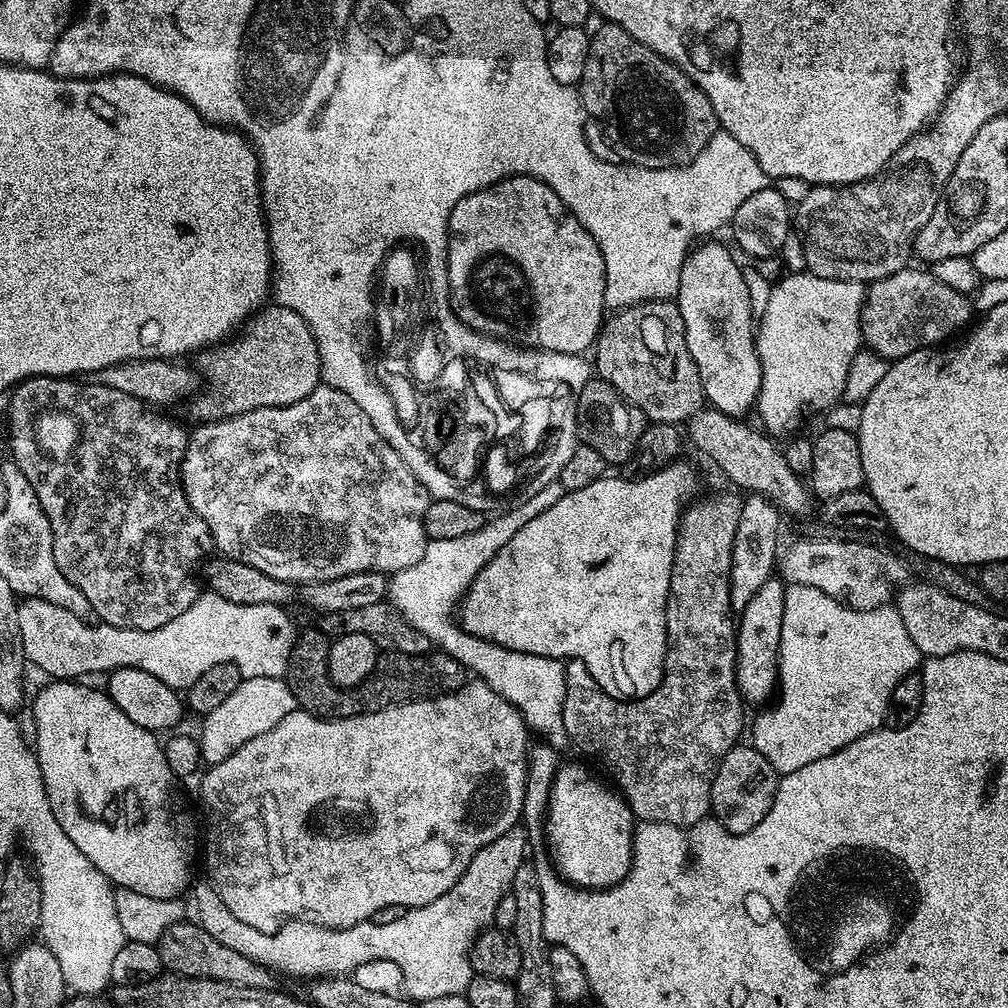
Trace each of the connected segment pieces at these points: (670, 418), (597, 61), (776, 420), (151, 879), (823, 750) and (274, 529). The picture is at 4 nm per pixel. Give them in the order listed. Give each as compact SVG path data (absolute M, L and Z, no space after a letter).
M647 300L641 304L631 304L629 308L613 311L605 319L600 335L596 338L595 352L595 375L607 384L614 385L631 404L644 412L649 421L680 426L697 415L703 409L700 407L705 407L702 378L686 346L682 314L672 300Z
M604 22L601 25L597 32L591 33L590 54L586 54L586 70L582 70L578 85L585 113L604 127L605 138L625 164L637 164L643 168L681 168L694 162L718 130L710 98L706 98L704 91L681 68L662 58L662 54L650 50L650 46L642 46L642 42L626 34L620 24Z
M737 251L736 261L742 270L742 278L746 278L753 317L758 318L755 334L762 366L762 386L758 390L754 412L760 415L759 423L765 433L777 434L786 431L799 418L803 408L828 408L843 394L848 375L852 372L852 363L856 355L862 352L860 315L866 288L858 282L822 278L807 270L784 274L772 288L771 282L752 265L755 264L753 257Z
M53 679L36 696L36 701L32 704L32 720L36 723L36 744L34 740L34 751L36 761L42 770L44 788L48 792L50 810L54 810L54 818L58 818L58 826L66 830L66 838L102 870L102 874L107 880L112 881L116 888L138 891L146 894L147 897L158 899L174 899L183 897L184 887L188 884L188 875L192 872L192 863L198 860L198 824L191 820L184 813L184 804L180 801L178 793L172 789L174 777L170 766L166 762L163 743L158 739L157 733L146 730L138 726L138 722L130 722L126 714L117 704L112 701L107 691L91 688L88 682L77 682L76 680Z
M788 584L784 593L786 610L782 610L778 699L768 706L773 708L765 707L765 712L750 724L751 747L757 748L778 774L799 770L806 762L818 762L818 758L826 758L842 750L842 746L850 746L850 742L876 731L885 723L894 686L922 664L918 646L914 646L914 638L906 634L906 625L896 607L860 612L835 596L814 590L814 586L801 584Z
M323 382L313 392L306 394L302 402L294 402L290 406L250 410L237 416L227 416L224 420L210 420L196 426L194 430L191 429L186 454L180 463L180 485L184 487L184 493L194 514L198 514L202 522L206 522L215 551L221 557L246 562L254 566L254 570L262 570L262 574L270 574L296 586L313 584L315 580L342 578L355 572L395 574L406 566L414 566L424 553L424 515L430 503L428 491L416 481L410 466L402 462L398 450L394 450L394 446L390 446L390 442L386 442L386 438L382 438L382 434L374 430L374 422L366 418L362 406L358 406L358 402L350 398L350 394L342 394L342 390L331 388Z

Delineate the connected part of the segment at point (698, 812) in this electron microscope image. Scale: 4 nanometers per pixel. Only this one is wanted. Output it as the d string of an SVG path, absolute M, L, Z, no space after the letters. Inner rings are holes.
M735 491L716 492L705 500L696 498L681 511L680 525L676 531L676 549L672 555L672 573L670 574L670 590L668 591L668 609L666 610L666 630L668 631L668 653L664 659L664 677L662 682L646 698L641 700L626 701L616 700L608 696L594 682L590 670L580 660L570 660L565 663L566 694L565 705L562 706L562 722L566 726L566 734L569 735L571 743L582 751L597 756L606 767L612 771L615 787L619 789L628 806L632 810L633 817L637 821L649 824L673 824L679 828L689 828L699 820L709 815L712 807L712 776L720 764L720 759L737 747L740 731L745 731L744 708L740 691L736 689L736 629L737 625L733 620L732 603L730 602L730 566L732 565L732 551L734 550L734 534L738 530L738 514L742 514L743 499Z

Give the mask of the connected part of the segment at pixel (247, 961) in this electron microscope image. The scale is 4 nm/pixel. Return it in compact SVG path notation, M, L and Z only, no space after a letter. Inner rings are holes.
M181 922L169 926L162 934L158 947L161 965L169 973L203 980L221 980L243 988L268 990L273 987L274 976L269 969L261 966L257 960L238 954L238 950L230 950L230 946L224 946L222 942L218 942L218 938L210 938L210 934L206 934L206 930L200 927L199 923Z

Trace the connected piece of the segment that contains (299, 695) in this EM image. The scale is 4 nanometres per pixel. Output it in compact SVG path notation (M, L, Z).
M301 631L288 659L286 681L293 691L297 705L311 716L322 720L343 720L346 716L360 716L364 712L377 712L408 700L423 700L446 692L456 692L466 682L466 670L445 652L433 650L426 656L411 656L401 652L385 651L379 657L374 670L358 687L339 688L328 679L327 671L316 661L315 631Z

